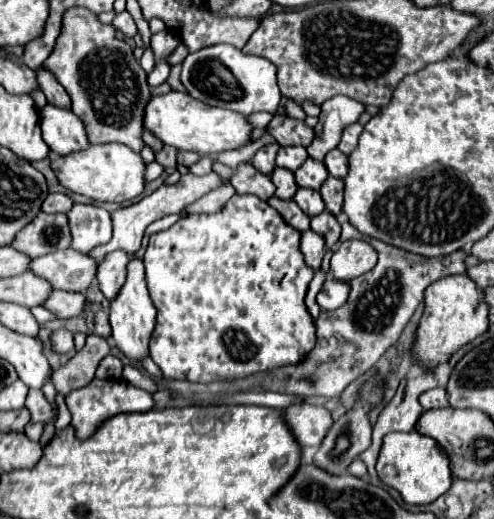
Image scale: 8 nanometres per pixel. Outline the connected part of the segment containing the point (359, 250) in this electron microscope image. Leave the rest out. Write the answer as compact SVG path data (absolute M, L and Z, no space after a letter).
M351 239L339 243L331 257L331 273L337 281L349 283L355 277L365 275L377 263L375 249L361 239Z

